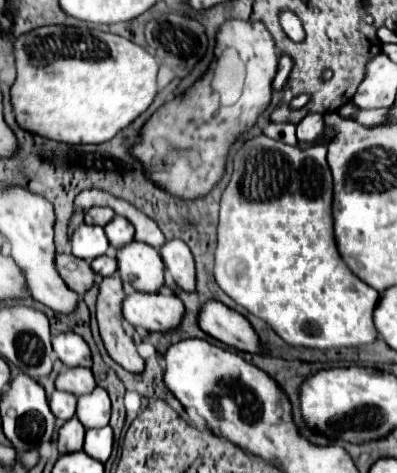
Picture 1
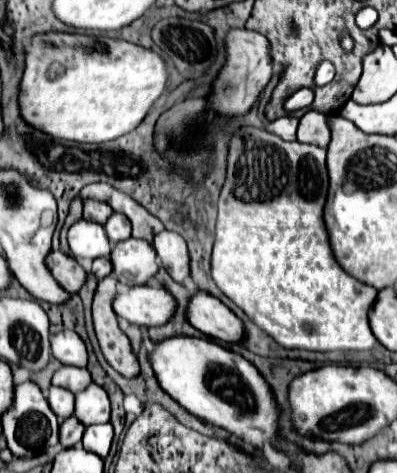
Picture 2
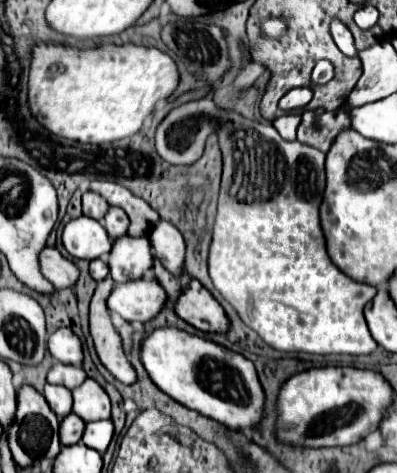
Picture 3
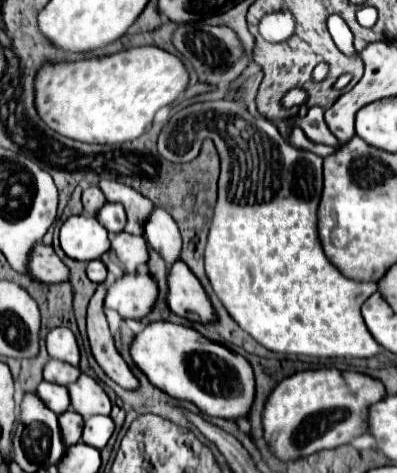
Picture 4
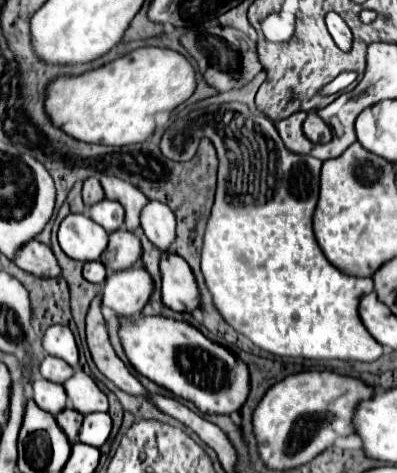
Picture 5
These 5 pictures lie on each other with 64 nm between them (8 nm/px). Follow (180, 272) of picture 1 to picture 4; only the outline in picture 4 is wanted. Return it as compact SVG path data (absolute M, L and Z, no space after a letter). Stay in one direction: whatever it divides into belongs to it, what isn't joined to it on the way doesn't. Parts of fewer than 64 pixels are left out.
M154 206L144 224L144 238L170 266L180 258L182 238L174 218L160 206Z

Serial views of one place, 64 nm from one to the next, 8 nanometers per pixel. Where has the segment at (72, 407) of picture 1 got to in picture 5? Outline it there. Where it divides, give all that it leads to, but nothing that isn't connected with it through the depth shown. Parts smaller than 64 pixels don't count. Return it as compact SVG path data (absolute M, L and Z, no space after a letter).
M36 378L32 382L32 398L42 410L50 414L58 414L60 410L66 408L66 402L68 402L62 384L54 384L44 378Z

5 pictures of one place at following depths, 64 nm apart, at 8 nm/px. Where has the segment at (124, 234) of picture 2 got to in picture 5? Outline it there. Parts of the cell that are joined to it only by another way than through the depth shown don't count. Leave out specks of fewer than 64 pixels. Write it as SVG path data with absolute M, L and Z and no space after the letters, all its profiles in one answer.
M106 198L88 206L86 212L88 212L88 218L94 220L96 224L100 224L106 232L114 232L114 230L122 228L122 224L124 224L124 208Z

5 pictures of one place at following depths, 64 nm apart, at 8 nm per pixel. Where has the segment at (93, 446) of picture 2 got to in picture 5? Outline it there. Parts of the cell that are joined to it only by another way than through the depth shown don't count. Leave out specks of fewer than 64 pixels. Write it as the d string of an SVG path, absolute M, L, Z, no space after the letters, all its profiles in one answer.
M102 412L88 414L88 416L84 416L84 422L80 426L78 440L82 444L90 444L90 446L100 448L108 440L110 430L112 430L112 420L108 414L102 414Z

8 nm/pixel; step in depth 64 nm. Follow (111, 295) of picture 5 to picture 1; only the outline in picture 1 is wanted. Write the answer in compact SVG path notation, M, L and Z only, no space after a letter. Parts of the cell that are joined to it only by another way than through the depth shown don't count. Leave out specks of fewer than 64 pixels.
M134 290L122 300L124 318L132 326L148 332L166 332L176 328L180 312L184 312L184 304L174 294Z

